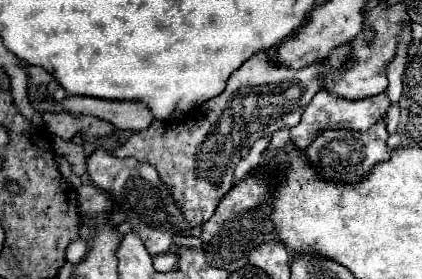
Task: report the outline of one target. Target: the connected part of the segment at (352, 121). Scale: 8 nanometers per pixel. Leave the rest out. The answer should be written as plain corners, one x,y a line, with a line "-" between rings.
318,91
310,105
302,113
302,121
292,129
292,143
298,147
298,151
306,151
306,147
316,139
318,133
324,129
352,129
352,131
368,131
374,123
386,116
386,112
391,105
386,92
362,99
360,101
346,101
332,97
324,91

